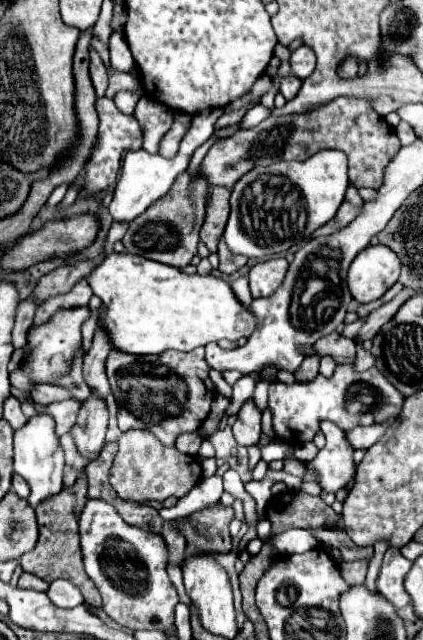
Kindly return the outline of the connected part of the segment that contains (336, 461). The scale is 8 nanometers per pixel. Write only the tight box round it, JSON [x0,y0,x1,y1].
[303,422,355,494]

